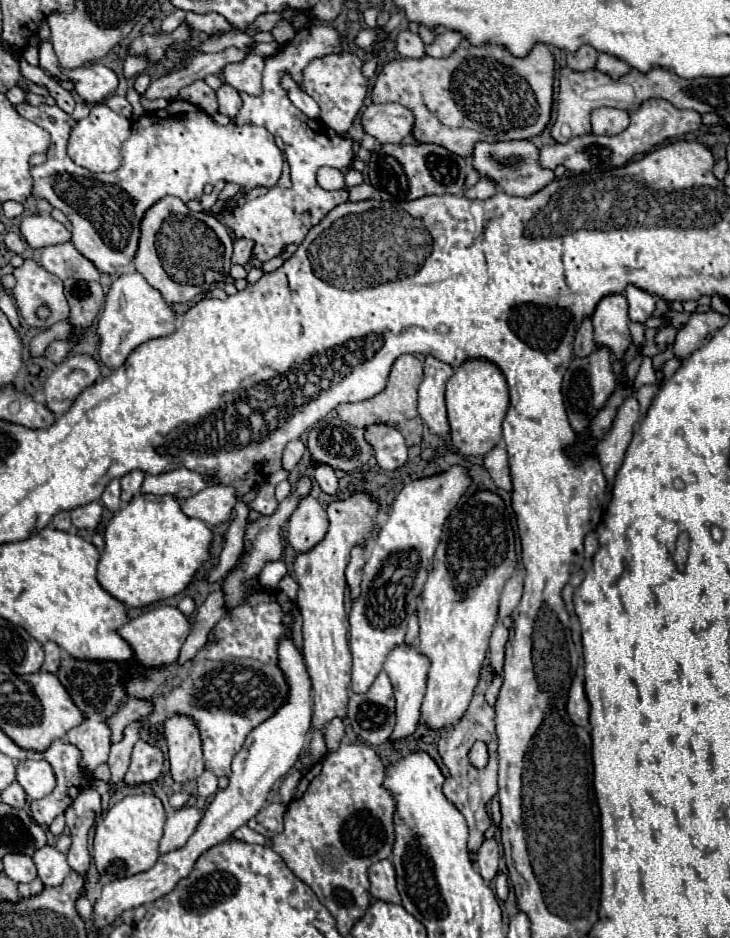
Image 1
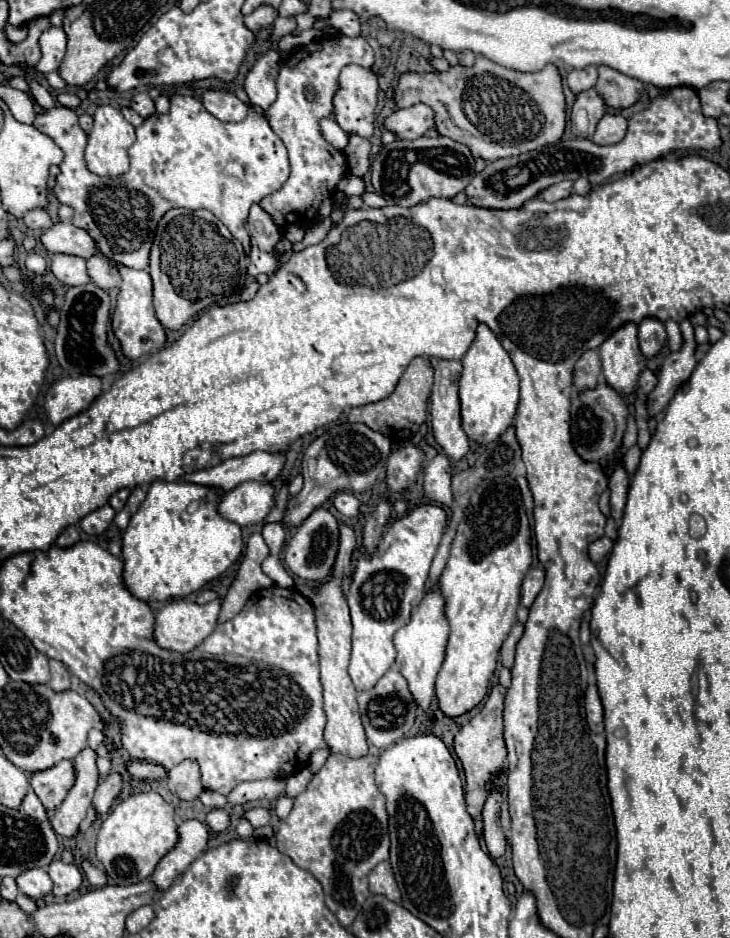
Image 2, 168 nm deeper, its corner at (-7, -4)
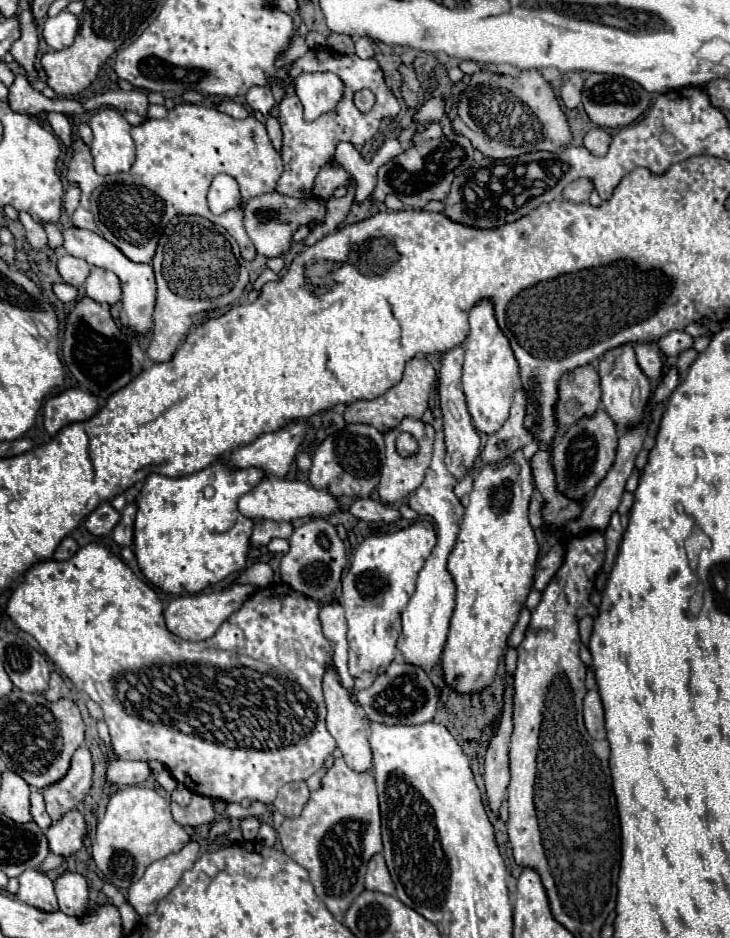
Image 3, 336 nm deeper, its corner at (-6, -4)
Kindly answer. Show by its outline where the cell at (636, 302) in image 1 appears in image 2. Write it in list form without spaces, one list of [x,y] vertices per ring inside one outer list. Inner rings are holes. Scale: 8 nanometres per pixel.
[[[656,318],[642,320],[642,324],[638,326],[638,342],[640,342],[640,350],[646,358],[658,356],[666,344],[664,324]]]

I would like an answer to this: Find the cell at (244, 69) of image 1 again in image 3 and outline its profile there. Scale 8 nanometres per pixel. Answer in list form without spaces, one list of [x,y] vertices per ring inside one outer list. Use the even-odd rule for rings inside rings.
[[[269,84],[249,88],[249,92],[247,92],[245,98],[247,98],[247,104],[249,104],[253,110],[259,110],[261,114],[271,112],[271,108],[275,106],[275,98],[273,98],[273,94],[271,94],[271,86],[269,86]]]

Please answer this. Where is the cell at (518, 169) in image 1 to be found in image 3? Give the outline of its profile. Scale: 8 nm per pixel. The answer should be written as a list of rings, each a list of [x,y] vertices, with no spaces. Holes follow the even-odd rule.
[[[581,178],[581,180],[575,180],[565,186],[563,198],[569,202],[589,202],[591,190],[593,190],[593,184],[587,182],[587,178]]]

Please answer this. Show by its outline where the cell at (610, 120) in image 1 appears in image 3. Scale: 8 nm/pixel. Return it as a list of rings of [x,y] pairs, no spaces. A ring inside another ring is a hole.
[[[593,128],[585,136],[585,148],[591,150],[591,154],[595,154],[595,156],[607,154],[609,142],[611,142],[611,134],[603,128]]]

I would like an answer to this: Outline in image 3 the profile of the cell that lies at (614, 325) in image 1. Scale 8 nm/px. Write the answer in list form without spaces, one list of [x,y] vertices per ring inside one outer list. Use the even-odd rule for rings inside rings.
[[[623,344],[613,350],[607,350],[599,360],[599,376],[601,376],[601,390],[603,390],[603,406],[609,416],[615,420],[617,426],[633,426],[647,418],[647,400],[651,396],[649,378],[637,364],[633,344]]]

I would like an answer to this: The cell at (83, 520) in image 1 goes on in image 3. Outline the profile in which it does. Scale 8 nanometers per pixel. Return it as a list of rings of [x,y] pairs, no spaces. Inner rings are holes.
[[[103,502],[101,506],[97,506],[97,508],[89,514],[85,526],[87,526],[87,530],[89,530],[93,536],[105,536],[105,534],[109,534],[109,532],[113,530],[113,526],[119,522],[119,516],[121,516],[121,514],[119,514],[109,502]]]

